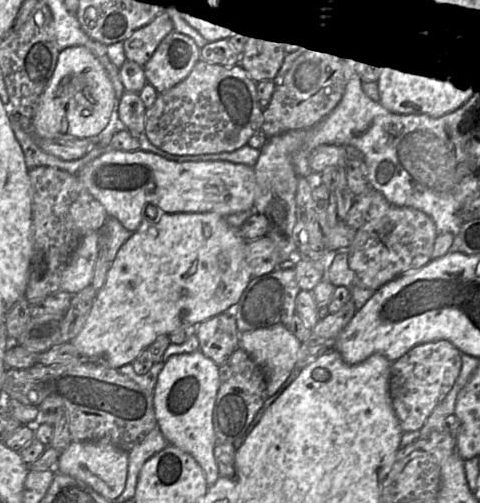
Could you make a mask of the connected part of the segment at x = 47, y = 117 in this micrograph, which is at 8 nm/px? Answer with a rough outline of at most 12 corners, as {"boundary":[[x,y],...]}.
{"boundary":[[84,46],[63,49],[35,137],[94,138],[116,95]]}

